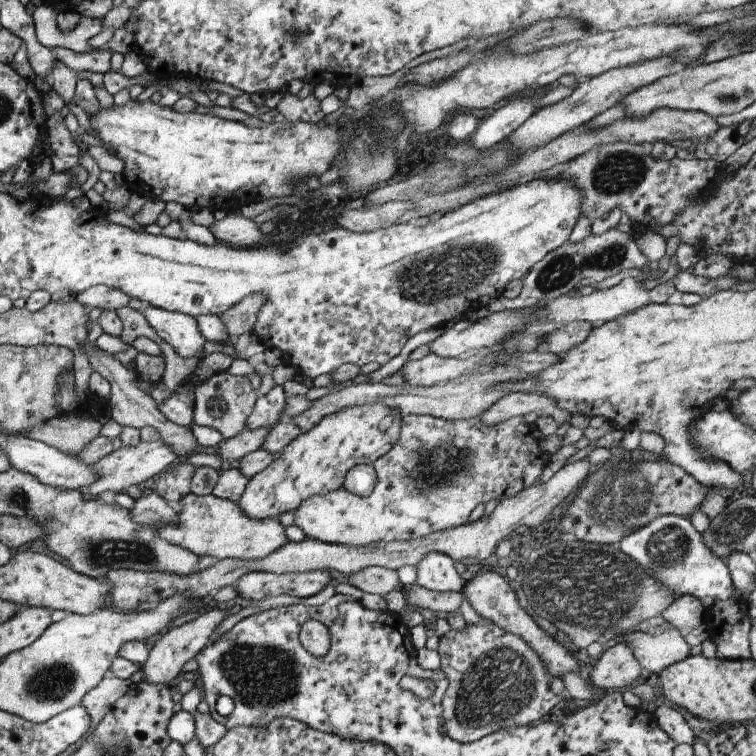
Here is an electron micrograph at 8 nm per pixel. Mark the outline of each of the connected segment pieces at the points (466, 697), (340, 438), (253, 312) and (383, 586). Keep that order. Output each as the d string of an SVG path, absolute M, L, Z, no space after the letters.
M490 623L487 626L481 625L466 625L463 630L453 630L450 629L444 636L439 638L439 647L438 650L441 658L441 670L444 671L444 674L449 680L448 688L444 693L444 696L441 700L442 716L443 716L443 728L444 732L455 741L459 743L471 743L472 741L477 741L483 736L489 735L490 733L499 731L500 729L506 727L523 727L532 722L538 722L538 720L544 720L548 717L550 710L560 702L563 696L566 695L566 689L564 687L564 681L557 676L551 675L546 668L546 665L543 663L542 659L539 659L539 656L535 653L534 649L531 649L527 642L521 637L516 636L506 632L503 628L496 626L494 623Z
M356 403L322 417L318 424L288 443L262 472L249 478L239 507L253 519L277 519L314 495L339 489L353 466L377 461L398 442L401 426L399 408L384 403Z
M254 293L245 296L240 302L223 312L220 318L223 320L222 324L225 326L227 334L240 336L247 332L252 333L258 311L264 302L264 296Z
M366 567L348 575L347 583L362 592L383 596L398 586L398 574L386 567Z

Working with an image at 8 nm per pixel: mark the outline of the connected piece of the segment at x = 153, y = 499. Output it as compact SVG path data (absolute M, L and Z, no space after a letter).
M156 492L137 498L129 513L135 523L152 527L160 523L177 523L177 512Z

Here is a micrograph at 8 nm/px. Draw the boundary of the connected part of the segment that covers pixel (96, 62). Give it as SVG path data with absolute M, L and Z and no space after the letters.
M108 46L92 49L88 52L74 52L64 47L52 48L52 52L56 52L56 60L64 62L64 64L76 71L90 72L108 72L111 70L111 58L114 52Z

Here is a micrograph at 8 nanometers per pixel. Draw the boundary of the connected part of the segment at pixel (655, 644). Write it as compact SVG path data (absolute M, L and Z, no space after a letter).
M668 628L663 633L652 635L646 629L628 631L624 636L641 668L658 675L661 670L690 655L691 646L684 639L684 633Z

